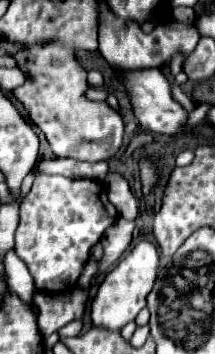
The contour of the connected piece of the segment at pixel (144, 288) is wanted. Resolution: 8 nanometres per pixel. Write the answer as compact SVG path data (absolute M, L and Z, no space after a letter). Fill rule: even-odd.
M137 241L123 261L119 261L109 273L105 273L93 301L91 301L91 323L95 327L119 331L129 321L137 317L137 313L147 305L147 295L151 293L159 271L159 253L155 243L151 241Z

